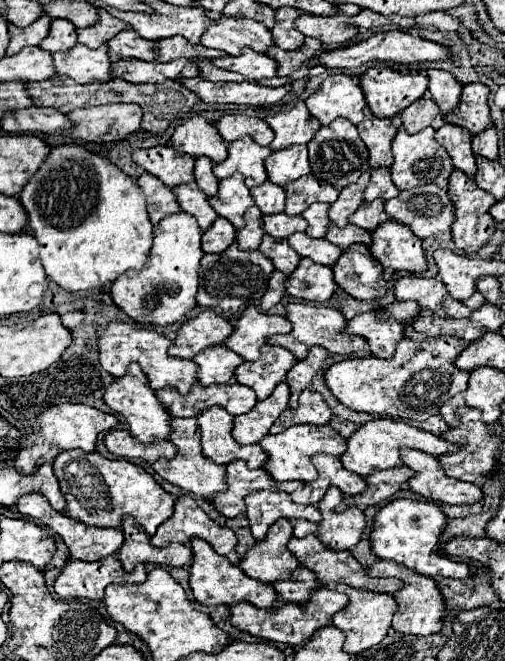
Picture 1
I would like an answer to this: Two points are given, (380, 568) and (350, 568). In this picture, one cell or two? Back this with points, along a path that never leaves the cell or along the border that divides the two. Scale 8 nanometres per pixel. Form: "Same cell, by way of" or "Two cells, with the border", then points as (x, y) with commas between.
Two cells, with the border (367, 570), (368, 575), (371, 575), (375, 578), (401, 579), (401, 582), (404, 582), (404, 586), (399, 591), (396, 591), (394, 595)

